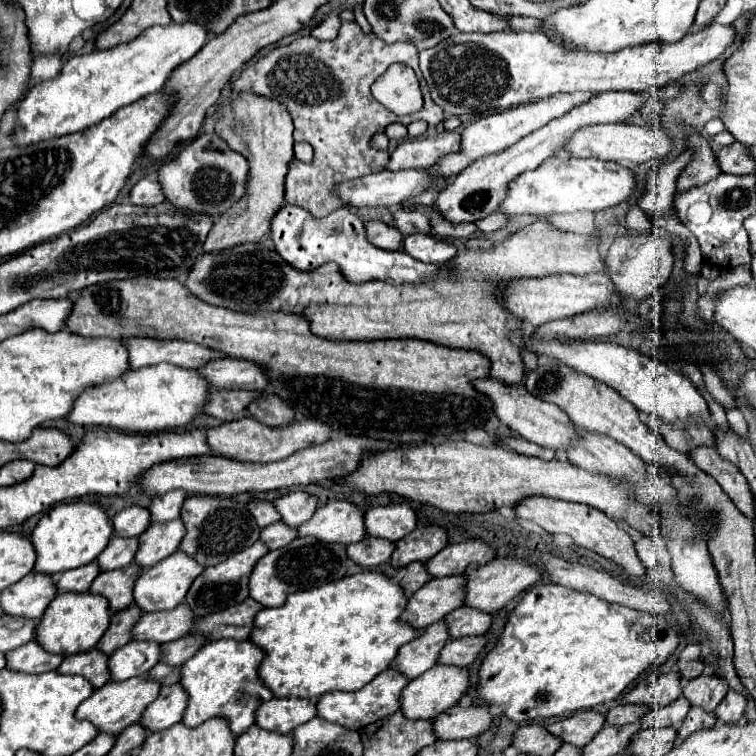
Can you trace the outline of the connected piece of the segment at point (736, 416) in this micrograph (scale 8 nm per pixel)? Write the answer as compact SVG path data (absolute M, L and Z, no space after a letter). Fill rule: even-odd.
M732 408L726 412L728 423L739 437L747 439L747 423L742 412L738 408Z

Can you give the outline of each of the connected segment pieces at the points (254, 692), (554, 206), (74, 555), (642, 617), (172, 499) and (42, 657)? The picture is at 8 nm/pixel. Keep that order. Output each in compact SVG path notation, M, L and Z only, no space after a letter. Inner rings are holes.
M221 639L205 643L185 665L181 685L189 695L189 705L183 715L183 723L187 727L201 725L211 717L225 717L235 735L241 735L255 723L255 711L261 703L273 699L273 691L265 687L257 669L263 661L265 653L253 641L235 641ZM243 689L245 697L240 699L238 693Z
M549 157L537 169L521 173L509 183L505 199L499 203L503 215L553 215L575 211L601 211L619 205L635 191L633 173L613 161Z
M83 501L57 505L41 517L31 535L31 541L37 551L35 571L53 575L59 571L87 565L99 557L99 553L107 547L111 535L113 535L113 523L107 517L105 509L101 509L99 505Z
M535 585L531 591L525 593L525 597L517 603L517 607L513 609L503 633L501 633L501 641L499 645L489 651L489 655L485 657L481 671L479 671L479 697L485 701L485 705L505 705L505 715L515 721L515 723L523 723L523 721L533 721L533 719L547 719L547 717L563 717L563 715L571 715L579 709L593 709L599 703L607 703L611 699L615 699L619 693L623 693L627 689L627 685L631 681L635 681L645 669L649 669L651 665L663 665L671 653L677 649L679 645L679 635L675 631L675 627L661 615L655 613L645 613L645 611L637 611L631 607L623 607L617 603L607 603L605 599L599 599L591 593L581 593L569 587L561 587L561 585Z
M175 489L175 491L169 491L161 497L155 497L153 503L149 505L149 511L151 511L151 521L171 521L171 519L177 519L181 515L181 507L187 499L187 493L183 489Z
M29 641L27 645L21 645L7 653L7 667L25 673L53 671L61 665L61 661L63 661L61 655L45 651L37 641Z

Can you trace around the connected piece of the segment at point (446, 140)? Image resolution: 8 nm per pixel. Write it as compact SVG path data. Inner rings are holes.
M443 131L433 137L403 141L391 153L391 159L385 165L385 169L389 171L427 169L429 165L433 165L433 161L439 161L439 157L443 157L449 149L453 149L457 137L461 137L457 131Z

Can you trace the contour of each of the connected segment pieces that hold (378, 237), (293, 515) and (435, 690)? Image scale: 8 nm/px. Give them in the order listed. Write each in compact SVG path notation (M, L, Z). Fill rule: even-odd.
M369 221L365 223L367 239L385 251L399 251L403 247L403 235L397 227L389 227L381 221Z
M305 491L287 493L285 497L279 497L273 503L289 527L299 527L301 523L309 521L317 509L317 497Z
M435 665L433 669L425 671L417 679L413 679L401 693L401 711L409 719L433 719L445 709L453 707L469 689L469 669L467 667L455 667L455 665Z

